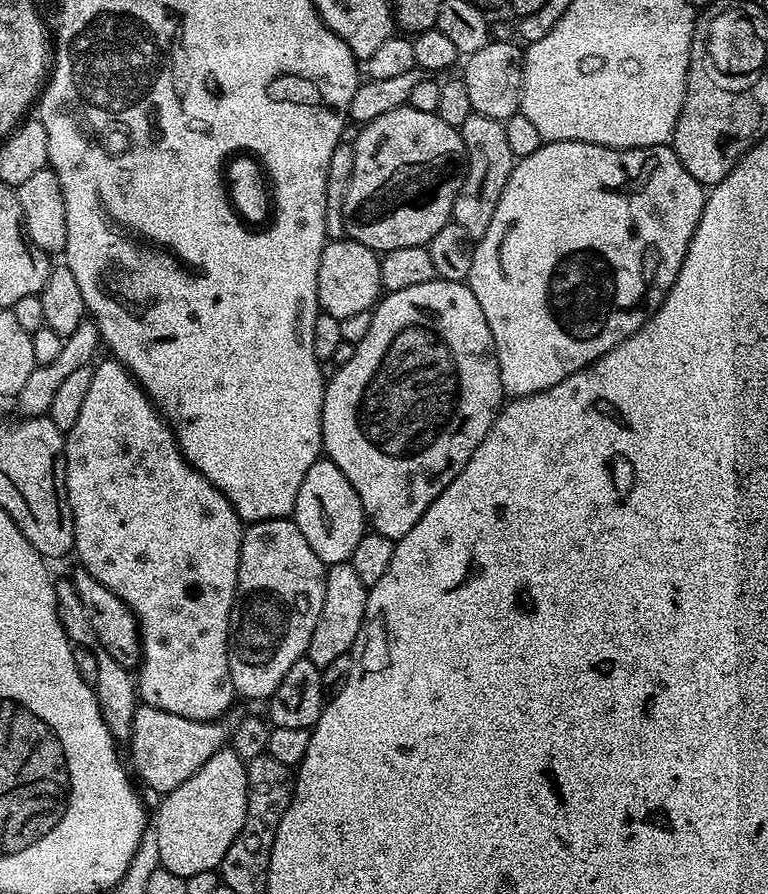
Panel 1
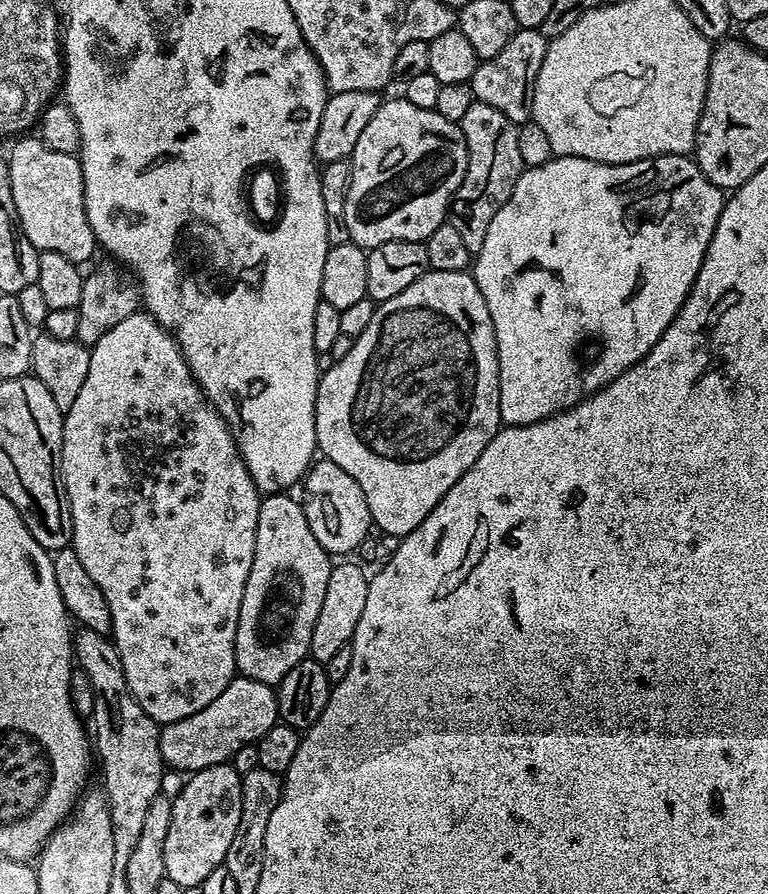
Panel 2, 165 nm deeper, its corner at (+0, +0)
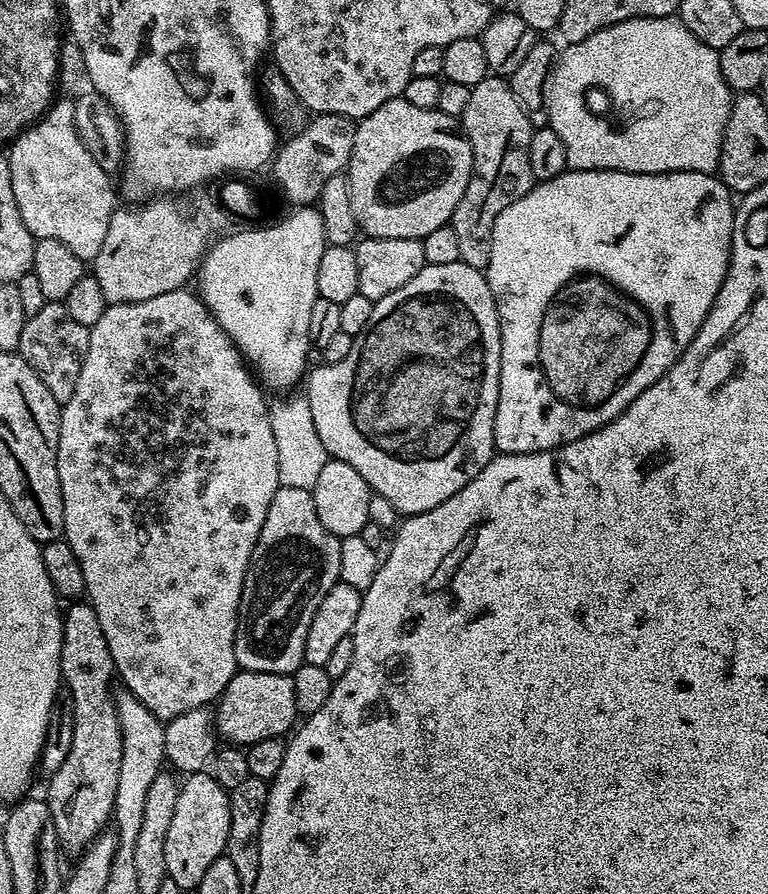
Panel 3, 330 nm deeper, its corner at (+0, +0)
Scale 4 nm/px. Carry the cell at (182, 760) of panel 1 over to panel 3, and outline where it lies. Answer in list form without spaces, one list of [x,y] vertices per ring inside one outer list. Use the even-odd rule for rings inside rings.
[[[237,671],[214,708],[217,733],[236,746],[247,746],[275,736],[283,737],[293,731],[297,720],[291,675]]]

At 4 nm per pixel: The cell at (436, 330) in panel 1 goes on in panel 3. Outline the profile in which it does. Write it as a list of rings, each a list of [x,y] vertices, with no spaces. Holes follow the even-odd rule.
[[[462,261],[446,262],[446,266],[434,266],[433,264],[425,264],[422,270],[418,270],[418,274],[414,274],[414,278],[410,278],[410,282],[406,282],[406,286],[401,286],[399,290],[394,290],[394,294],[386,294],[386,298],[375,301],[372,305],[372,313],[370,314],[370,322],[366,322],[366,330],[362,330],[354,337],[350,346],[350,354],[346,354],[346,358],[342,358],[342,362],[334,362],[333,364],[317,363],[316,369],[313,367],[307,373],[306,384],[308,380],[308,389],[306,395],[308,405],[310,406],[310,414],[314,414],[314,430],[318,430],[318,438],[322,438],[322,446],[326,446],[329,457],[334,460],[341,460],[350,466],[354,466],[354,470],[358,470],[358,474],[362,474],[362,478],[366,478],[369,488],[377,497],[380,496],[393,508],[396,512],[401,512],[401,517],[407,518],[417,516],[426,510],[434,510],[434,506],[438,506],[442,502],[446,502],[446,498],[450,498],[454,494],[464,491],[466,482],[470,482],[480,471],[486,467],[496,452],[496,443],[494,442],[494,414],[498,406],[498,390],[500,389],[500,319],[498,318],[498,310],[494,302],[494,294],[488,285],[488,277],[481,269],[474,266],[466,266]]]

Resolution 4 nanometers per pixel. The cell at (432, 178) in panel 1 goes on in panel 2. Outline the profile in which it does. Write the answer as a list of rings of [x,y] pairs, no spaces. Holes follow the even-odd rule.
[[[385,99],[370,118],[366,130],[358,138],[350,157],[352,173],[346,194],[346,210],[342,223],[351,243],[369,249],[382,242],[428,240],[438,226],[446,222],[452,196],[458,190],[468,165],[468,151],[459,123],[442,118],[435,108],[413,106],[408,100]]]

